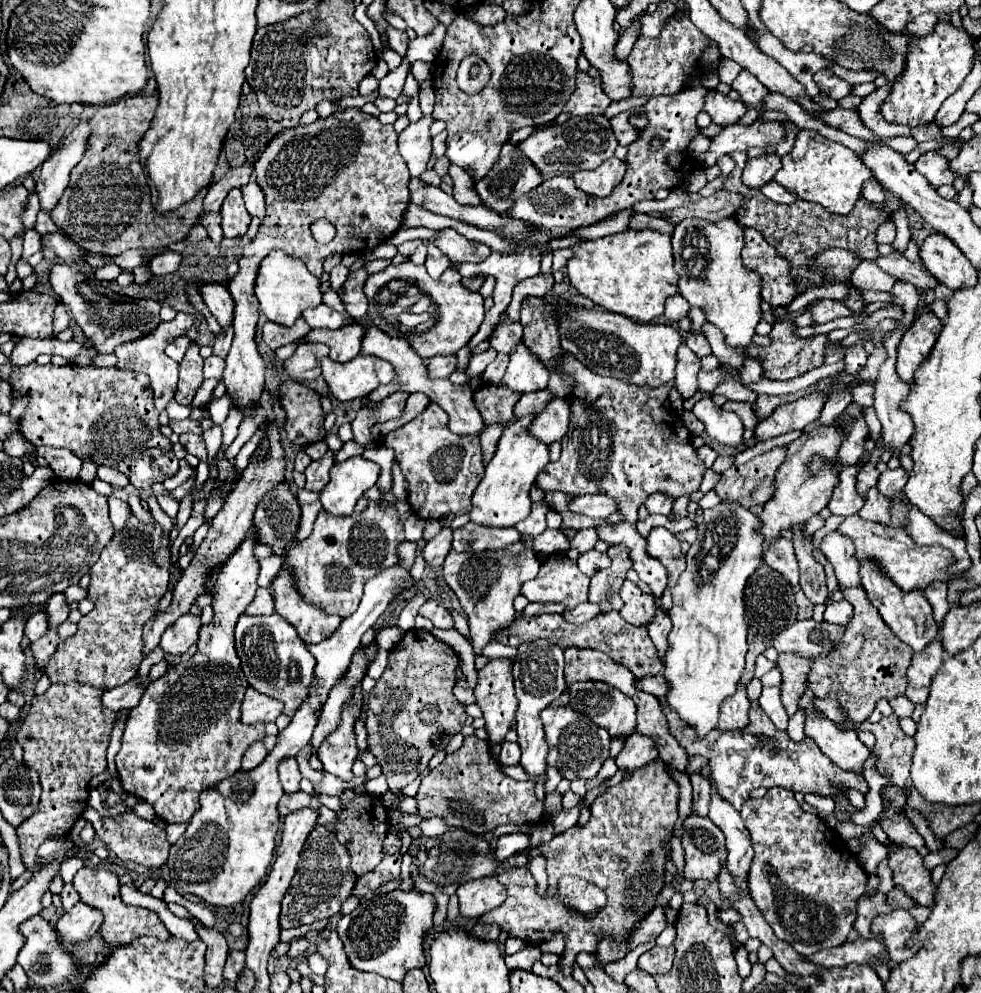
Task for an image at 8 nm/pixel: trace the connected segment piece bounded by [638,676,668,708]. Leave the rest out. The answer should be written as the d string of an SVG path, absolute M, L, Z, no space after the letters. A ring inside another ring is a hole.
M648 676L648 678L644 678L644 680L638 682L638 688L644 690L644 692L654 694L660 700L662 708L664 708L664 692L666 692L668 684L664 684L664 678L662 676Z

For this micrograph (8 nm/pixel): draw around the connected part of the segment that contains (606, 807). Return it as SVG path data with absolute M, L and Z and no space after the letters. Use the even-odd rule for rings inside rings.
M654 760L644 768L634 770L632 774L626 774L622 778L622 782L614 788L608 788L604 794L600 794L594 802L592 802L592 814L590 820L584 826L572 826L566 832L554 836L550 842L538 846L538 848L528 848L528 862L534 856L544 856L546 858L546 870L548 870L548 890L546 896L538 894L538 886L536 880L528 868L528 862L524 866L514 866L510 870L504 870L502 866L496 868L496 878L500 884L506 886L508 896L506 902L486 914L482 914L478 918L480 924L498 924L504 932L508 932L512 938L520 938L530 946L540 946L542 942L548 942L554 934L562 932L566 938L566 948L560 956L560 970L564 976L572 976L572 968L576 962L578 952L590 952L596 954L598 944L604 936L612 936L616 942L618 940L628 940L630 930L634 930L656 906L656 900L666 884L666 848L664 844L668 844L672 840L672 832L674 832L674 824L678 820L678 784L670 778L666 764L662 760ZM566 874L574 874L580 878L586 878L588 882L596 884L598 888L604 890L604 894L608 896L608 902L604 908L600 908L594 914L584 914L584 912L572 912L568 906L564 906L562 902L554 900L554 894L558 892L558 880Z

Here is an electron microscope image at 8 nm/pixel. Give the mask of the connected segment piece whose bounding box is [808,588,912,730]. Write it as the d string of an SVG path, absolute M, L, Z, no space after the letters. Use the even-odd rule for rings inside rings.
M864 588L844 592L844 598L854 606L854 618L846 626L844 644L840 644L832 656L824 656L824 660L816 660L816 664L812 664L808 684L818 698L834 698L840 704L846 714L842 730L852 730L872 714L872 708L880 698L904 696L912 650L884 624L878 610L870 604Z

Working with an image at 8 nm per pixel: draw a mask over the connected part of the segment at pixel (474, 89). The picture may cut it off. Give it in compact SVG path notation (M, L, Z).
M466 56L460 62L456 82L466 94L478 94L490 80L490 68L480 56Z

